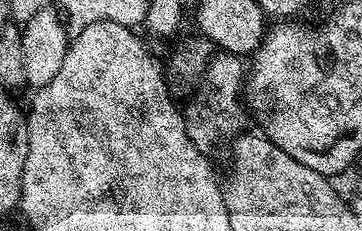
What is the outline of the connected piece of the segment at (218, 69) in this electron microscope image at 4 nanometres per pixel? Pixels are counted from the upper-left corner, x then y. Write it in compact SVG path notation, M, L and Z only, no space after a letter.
M218 50L207 65L203 82L195 94L184 104L183 114L187 137L200 151L210 157L221 146L228 144L234 137L242 134L241 127L247 123L247 107L243 102L243 67L242 60L230 51Z

